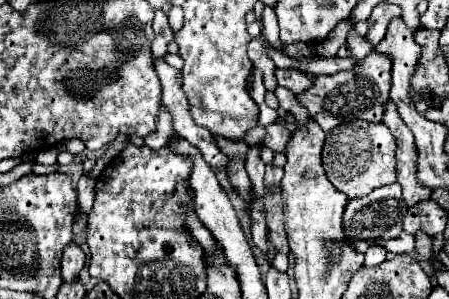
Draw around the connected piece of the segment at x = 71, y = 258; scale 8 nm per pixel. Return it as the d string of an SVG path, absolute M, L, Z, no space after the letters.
M69 242L63 250L63 258L61 258L61 274L65 282L73 282L75 276L79 274L79 270L85 264L85 252L75 244Z

